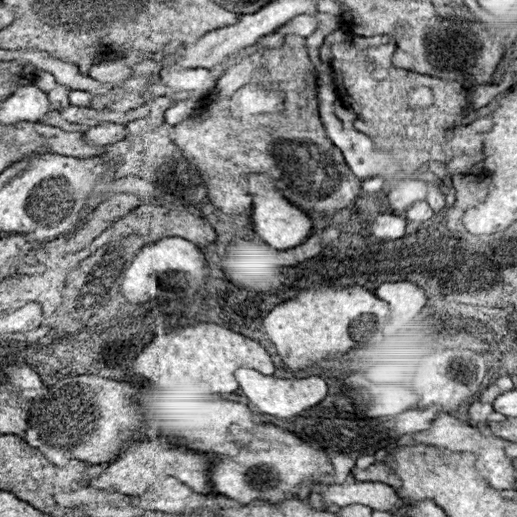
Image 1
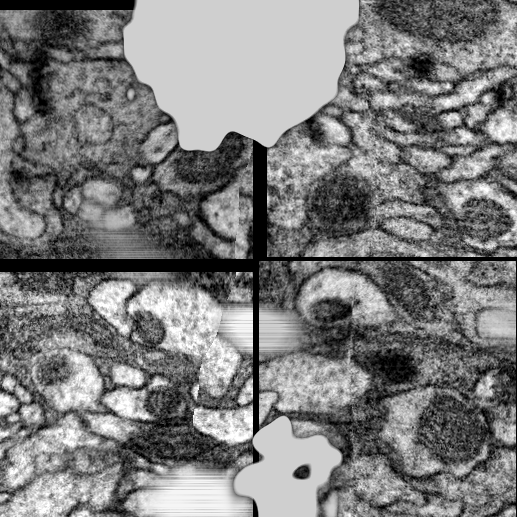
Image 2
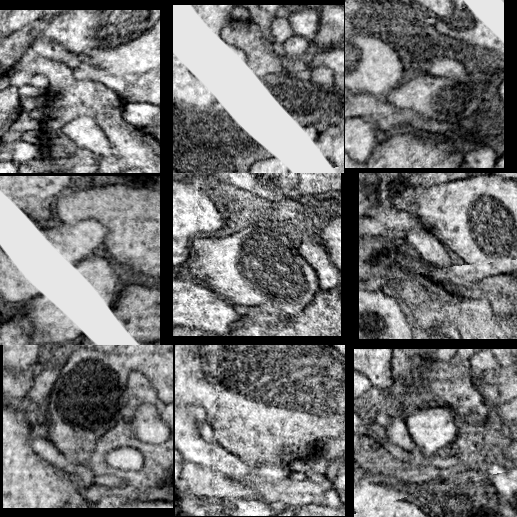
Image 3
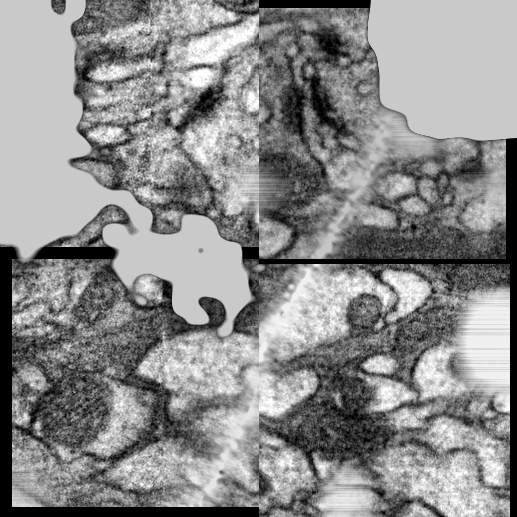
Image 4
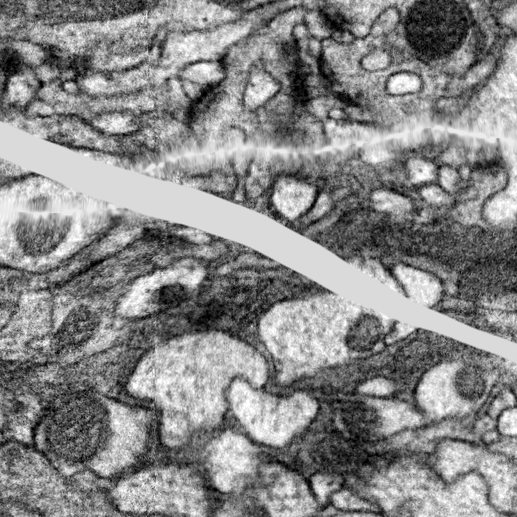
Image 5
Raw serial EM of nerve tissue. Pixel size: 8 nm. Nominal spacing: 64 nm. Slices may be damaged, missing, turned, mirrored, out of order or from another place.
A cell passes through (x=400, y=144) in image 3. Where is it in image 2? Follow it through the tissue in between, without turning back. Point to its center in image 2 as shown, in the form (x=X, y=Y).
(x=38, y=512)

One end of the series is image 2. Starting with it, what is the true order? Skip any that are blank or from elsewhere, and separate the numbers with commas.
2, 1, 4, 5, 3

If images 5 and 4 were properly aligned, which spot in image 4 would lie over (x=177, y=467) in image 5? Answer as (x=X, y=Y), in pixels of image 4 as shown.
(x=187, y=439)

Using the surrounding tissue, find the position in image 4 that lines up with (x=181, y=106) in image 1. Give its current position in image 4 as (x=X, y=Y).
(x=185, y=106)

